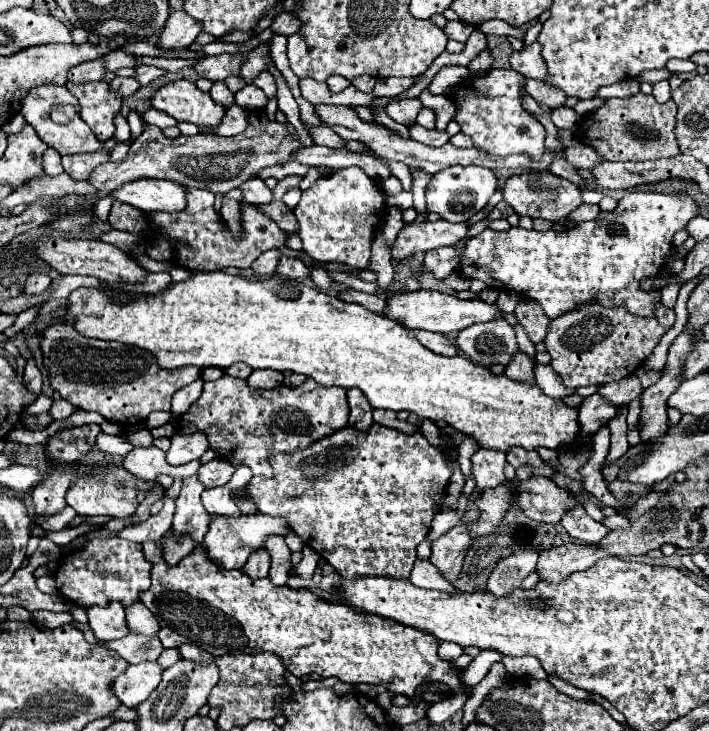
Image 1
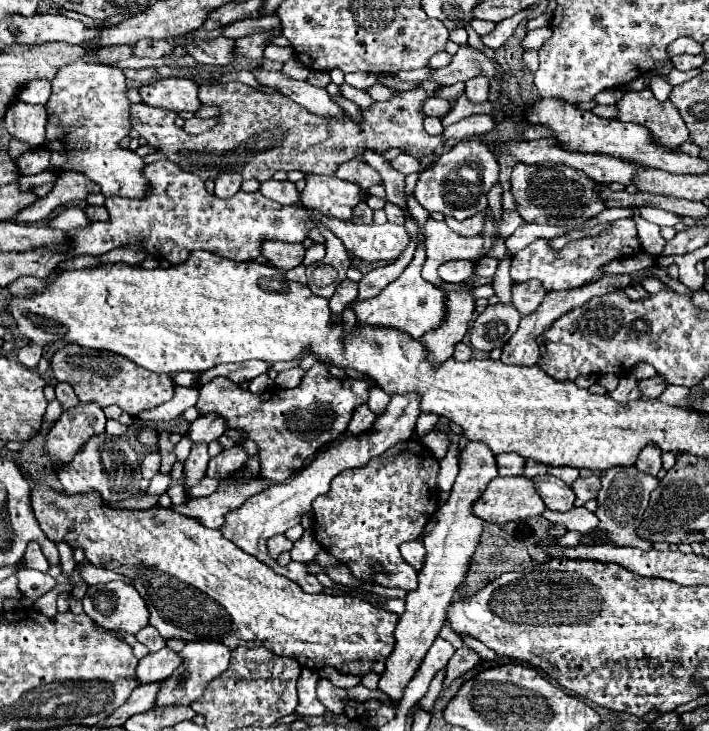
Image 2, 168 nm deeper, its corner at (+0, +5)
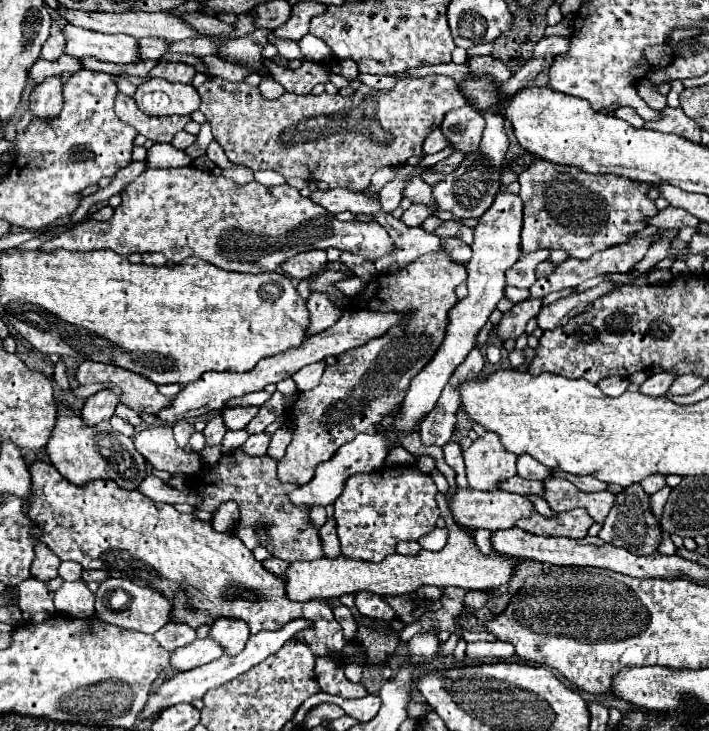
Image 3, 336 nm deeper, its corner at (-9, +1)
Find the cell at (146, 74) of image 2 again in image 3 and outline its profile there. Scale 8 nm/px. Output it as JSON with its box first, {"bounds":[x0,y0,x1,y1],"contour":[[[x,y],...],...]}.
{"bounds":[152,62,196,82],"contour":[[[158,62],[156,68],[152,68],[152,78],[164,78],[170,82],[192,82],[196,70],[188,64],[172,64],[172,62]]]}

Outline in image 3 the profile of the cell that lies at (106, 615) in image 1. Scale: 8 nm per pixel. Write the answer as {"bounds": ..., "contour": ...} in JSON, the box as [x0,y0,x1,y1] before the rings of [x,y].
{"bounds":[96,578,170,634],"contour":[[[108,578],[100,584],[96,592],[96,614],[102,618],[102,622],[110,622],[114,626],[138,630],[144,634],[158,632],[164,624],[170,622],[170,598],[164,594],[158,594],[158,590],[136,586],[122,578]]]}

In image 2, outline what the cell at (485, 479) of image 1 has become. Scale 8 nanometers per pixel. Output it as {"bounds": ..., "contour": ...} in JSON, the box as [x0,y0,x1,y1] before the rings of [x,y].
{"bounds":[495,454,525,476],"contour":[[[497,454],[495,456],[499,476],[517,476],[523,474],[525,460],[519,454]]]}

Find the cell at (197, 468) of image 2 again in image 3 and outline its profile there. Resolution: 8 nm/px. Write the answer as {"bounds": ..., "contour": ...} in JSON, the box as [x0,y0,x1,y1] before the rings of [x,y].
{"bounds":[204,414,226,444],"contour":[[[216,414],[204,428],[204,436],[206,436],[206,444],[220,444],[222,438],[226,434],[226,424],[222,422],[222,414]]]}

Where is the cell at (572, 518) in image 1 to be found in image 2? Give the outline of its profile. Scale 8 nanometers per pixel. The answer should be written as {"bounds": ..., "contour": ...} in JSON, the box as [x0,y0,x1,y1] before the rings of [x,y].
{"bounds":[533,474,573,512],"contour":[[[545,474],[545,476],[535,476],[533,482],[549,510],[567,512],[573,508],[573,490],[559,478]]]}

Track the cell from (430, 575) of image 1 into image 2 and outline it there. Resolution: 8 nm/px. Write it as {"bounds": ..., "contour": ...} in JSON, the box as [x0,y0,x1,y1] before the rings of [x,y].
{"bounds":[401,540,425,572],"contour":[[[413,540],[413,542],[405,542],[401,544],[401,556],[405,558],[405,562],[409,562],[417,572],[423,566],[423,558],[425,558],[425,548],[423,548],[423,540]]]}

